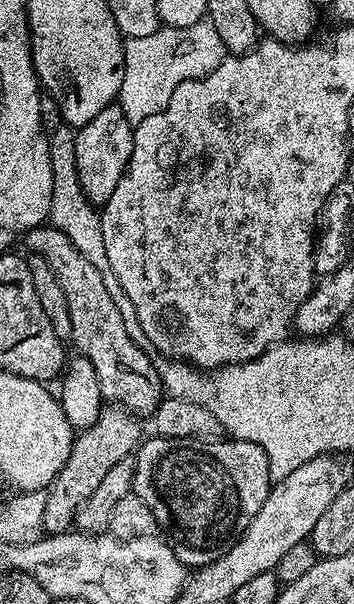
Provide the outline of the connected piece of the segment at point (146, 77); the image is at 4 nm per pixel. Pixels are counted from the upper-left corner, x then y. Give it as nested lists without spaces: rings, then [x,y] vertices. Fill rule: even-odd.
[[[208,19],[195,23],[191,27],[183,27],[182,29],[162,27],[151,35],[128,38],[125,41],[125,74],[123,75],[119,98],[123,115],[131,123],[136,123],[163,111],[167,107],[175,87],[179,87],[184,81],[199,79],[206,73],[215,71],[215,67],[219,67],[219,63],[225,60],[226,56],[227,50],[223,39],[219,39],[219,31],[215,31],[213,22]]]

